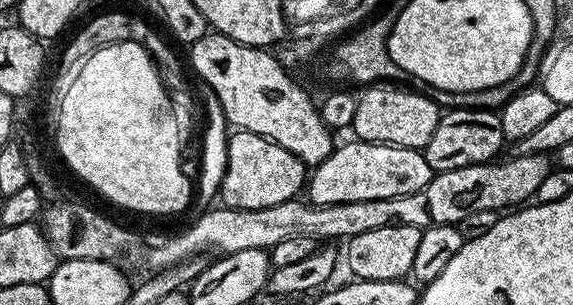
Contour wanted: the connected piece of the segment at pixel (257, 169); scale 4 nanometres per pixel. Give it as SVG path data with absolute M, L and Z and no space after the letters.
M249 130L228 134L228 159L218 195L223 205L235 210L270 208L270 204L282 204L297 197L305 186L306 167L297 154Z

